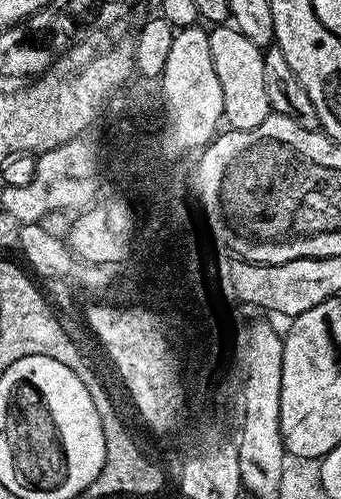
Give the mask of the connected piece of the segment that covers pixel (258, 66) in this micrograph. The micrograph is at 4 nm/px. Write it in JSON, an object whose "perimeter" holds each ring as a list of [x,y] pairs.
{"perimeter":[[[217,25],[209,31],[211,41],[211,61],[215,61],[215,73],[219,77],[219,85],[223,85],[224,122],[234,131],[255,129],[268,117],[269,102],[267,88],[263,82],[263,61],[265,51],[256,47],[239,33],[232,25]]]}

